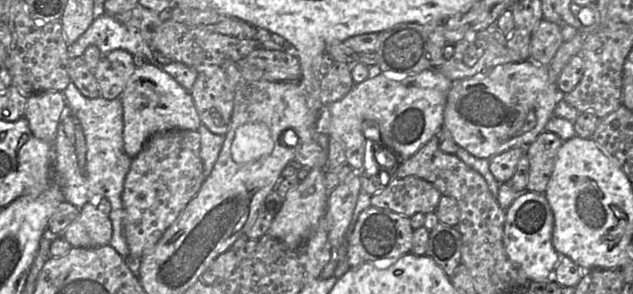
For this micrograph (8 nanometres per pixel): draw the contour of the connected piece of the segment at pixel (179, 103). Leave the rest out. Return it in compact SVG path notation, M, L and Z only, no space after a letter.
M148 62L136 68L121 96L124 119L124 149L134 159L154 134L169 130L198 130L202 124L193 98L171 75Z

